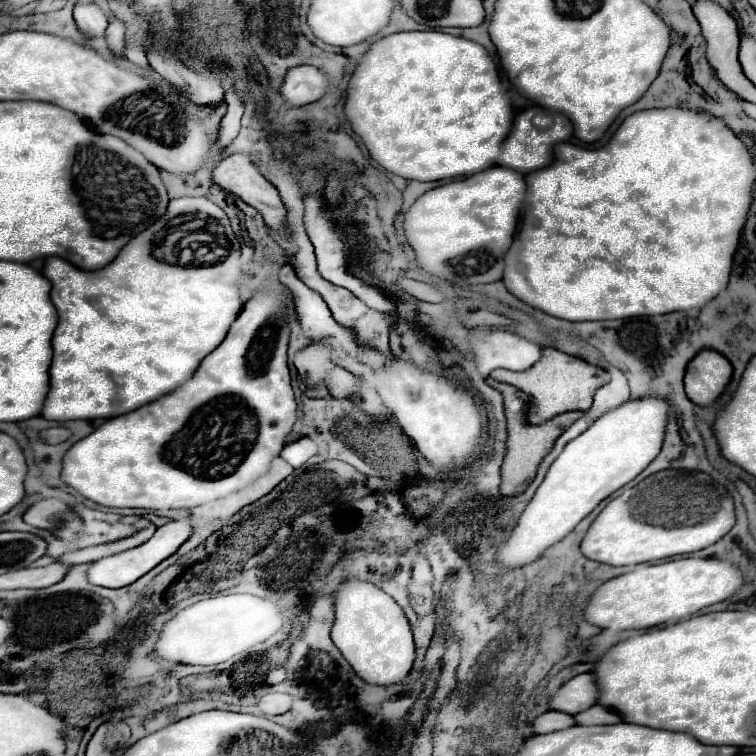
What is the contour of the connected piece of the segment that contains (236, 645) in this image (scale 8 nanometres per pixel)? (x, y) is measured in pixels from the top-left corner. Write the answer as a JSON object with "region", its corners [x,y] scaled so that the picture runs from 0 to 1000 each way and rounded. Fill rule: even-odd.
{"region":[[[333,786],[272,791],[267,796],[259,796],[238,807],[230,817],[225,817],[217,825],[212,844],[204,852],[204,865],[212,868],[214,873],[233,876],[233,878],[275,881],[275,878],[299,876],[310,865],[328,862],[344,849],[362,849],[349,844],[354,844],[354,833],[365,836],[370,823],[376,823],[376,815],[362,812],[365,804],[368,802],[360,794],[341,791]],[[294,810],[310,810],[310,812],[294,812]]]}

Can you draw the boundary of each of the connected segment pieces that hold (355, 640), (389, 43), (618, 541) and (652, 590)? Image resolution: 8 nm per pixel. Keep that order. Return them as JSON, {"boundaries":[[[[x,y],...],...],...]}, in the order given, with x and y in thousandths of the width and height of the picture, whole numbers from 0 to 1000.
{"boundaries":[[[[458,765],[444,778],[439,849],[468,884],[468,889],[489,905],[526,905],[545,886],[548,847],[540,817],[519,788],[497,772],[471,765]]],[[[526,42],[526,45],[516,45],[516,48],[497,53],[487,63],[487,69],[479,74],[479,79],[471,85],[471,90],[460,106],[460,127],[455,135],[455,153],[463,161],[468,177],[474,177],[476,185],[481,188],[481,193],[487,196],[489,209],[495,214],[500,214],[500,220],[505,220],[511,228],[519,228],[537,238],[569,241],[569,238],[593,238],[593,235],[619,233],[619,230],[630,230],[630,228],[648,222],[653,217],[653,206],[656,206],[661,188],[669,183],[669,177],[677,167],[680,148],[677,148],[675,127],[669,124],[667,111],[661,108],[656,85],[648,77],[648,71],[640,66],[640,61],[635,61],[624,53],[603,50],[598,45],[585,45],[585,42]]],[[[876,622],[807,661],[780,693],[767,728],[778,741],[804,749],[849,746],[942,722],[966,704],[971,690],[968,656],[937,627]]],[[[902,738],[878,746],[854,746],[794,772],[770,812],[778,825],[791,831],[854,833],[910,817],[939,799],[955,796],[968,788],[981,770],[984,762],[974,749],[947,738]]]]}

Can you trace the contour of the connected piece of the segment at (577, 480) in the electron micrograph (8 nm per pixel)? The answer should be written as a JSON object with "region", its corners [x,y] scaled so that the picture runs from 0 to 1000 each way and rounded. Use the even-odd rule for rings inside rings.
{"region":[[[849,526],[820,534],[791,553],[772,574],[751,585],[746,598],[725,619],[717,640],[693,672],[680,701],[659,725],[659,751],[680,754],[704,746],[720,733],[720,728],[749,712],[799,659],[839,635],[873,601],[878,569],[881,532],[873,526]]]}

